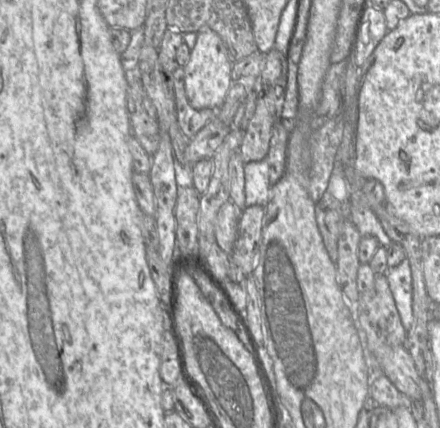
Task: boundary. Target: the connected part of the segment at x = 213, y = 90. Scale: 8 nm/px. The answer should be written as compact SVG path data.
M208 27L200 28L197 32L195 46L190 50L189 60L184 66L185 93L192 108L217 110L222 105L233 83L232 64L233 61L220 36Z

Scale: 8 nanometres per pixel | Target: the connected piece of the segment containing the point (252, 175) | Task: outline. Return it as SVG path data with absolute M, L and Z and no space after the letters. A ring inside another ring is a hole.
M266 157L244 164L245 206L265 206L270 198L269 166Z

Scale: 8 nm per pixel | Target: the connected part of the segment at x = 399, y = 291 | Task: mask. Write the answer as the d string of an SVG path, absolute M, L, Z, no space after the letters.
M408 258L393 268L387 268L387 281L396 303L402 324L406 330L410 329L413 315L413 282Z

